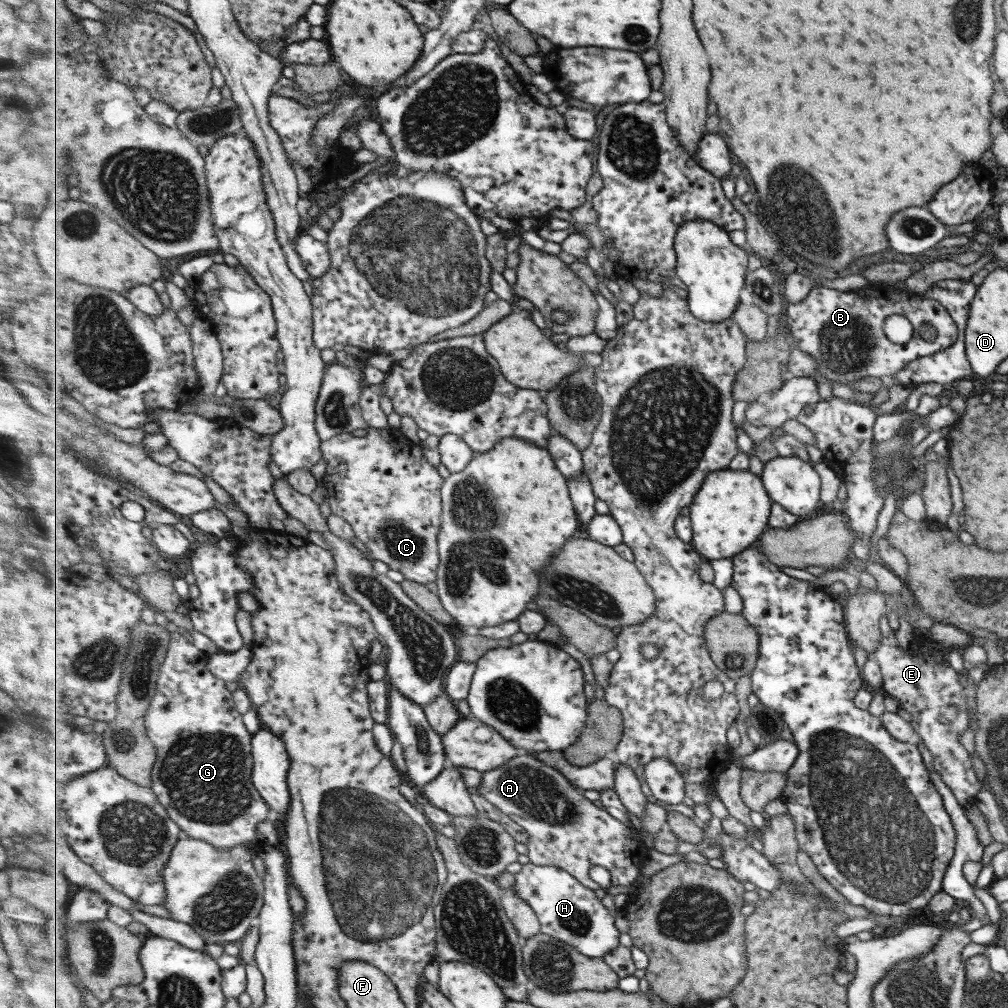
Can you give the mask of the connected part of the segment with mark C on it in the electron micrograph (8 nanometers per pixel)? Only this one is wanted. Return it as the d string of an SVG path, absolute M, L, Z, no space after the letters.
M367 427L366 430L368 432L363 437L343 433L322 441L327 474L321 481L328 492L327 501L331 512L337 513L352 525L357 538L371 551L373 560L382 561L393 571L399 571L404 578L414 580L418 584L436 583L440 567L438 537L444 511L442 486L446 478L439 474L435 465L427 462L427 457L415 452L419 450L419 443L415 444L409 438L405 456L405 436L399 428Z

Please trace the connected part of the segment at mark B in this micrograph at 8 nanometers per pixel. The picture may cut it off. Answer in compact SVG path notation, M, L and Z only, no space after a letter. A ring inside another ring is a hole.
M890 282L868 283L863 288L845 292L823 286L813 287L805 300L787 305L783 321L790 329L792 343L803 352L807 352L809 356L813 356L817 374L825 378L831 387L833 384L851 386L853 382L867 376L878 381L879 376L889 376L908 362L941 351L957 339L955 324L948 316L948 312L936 300L925 299L919 297L918 293L897 289ZM892 315L903 316L913 328L911 337L903 344L889 341L883 333L884 321Z

